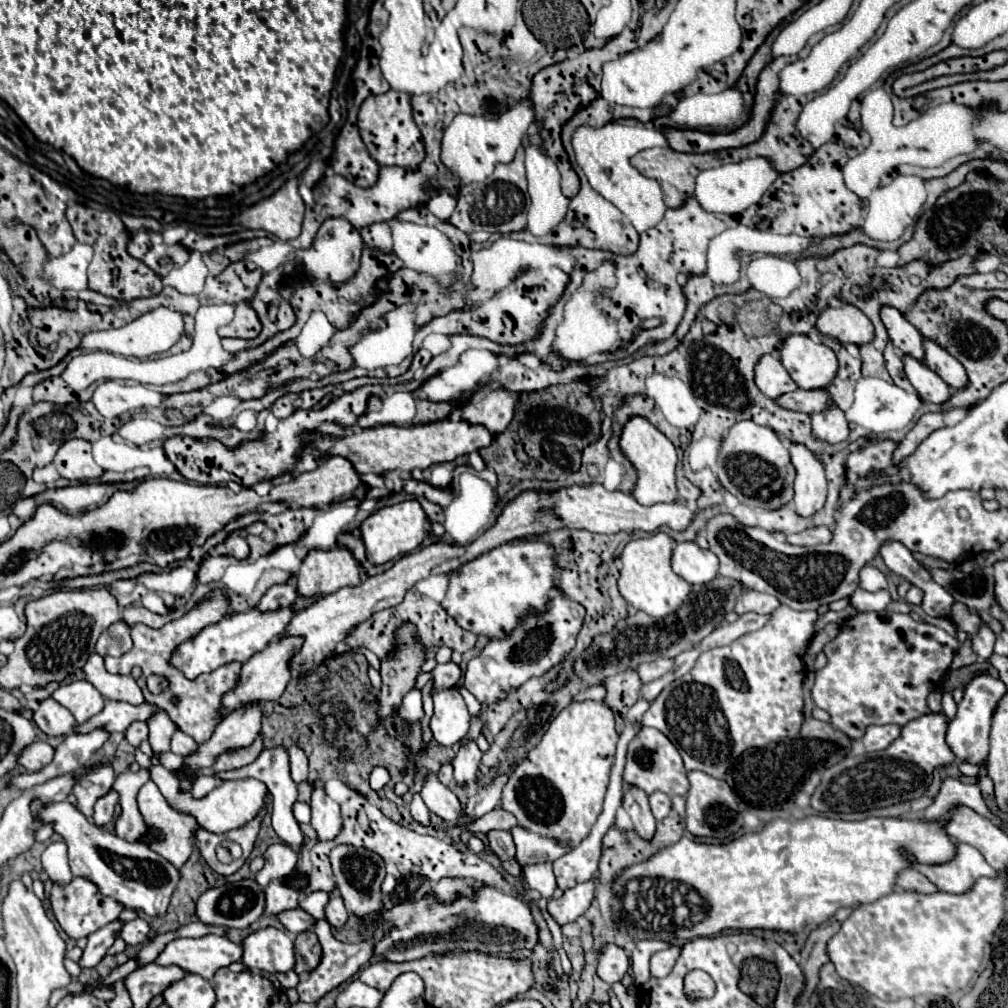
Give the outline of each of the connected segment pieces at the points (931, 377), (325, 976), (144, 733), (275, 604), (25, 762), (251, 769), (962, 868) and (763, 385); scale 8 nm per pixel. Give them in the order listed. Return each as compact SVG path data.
M904 357L904 369L906 369L908 381L918 391L922 401L942 405L950 399L950 395L952 395L950 387L934 371L930 371L924 363L916 363L916 359Z
M316 921L314 933L320 939L322 945L322 961L320 967L316 967L316 971L312 971L312 975L306 975L300 979L300 983L296 985L296 991L300 995L300 1001L304 1003L314 1003L318 999L322 999L330 989L342 985L344 981L348 981L352 975L356 975L360 971L362 965L366 965L372 957L374 957L374 941L362 941L362 943L342 943L338 939L332 937L330 925L326 921Z
M132 723L132 727L128 727L128 731L126 731L126 739L132 747L138 747L142 741L148 739L148 725L146 723Z
M294 581L270 587L268 593L256 605L256 609L260 613L264 613L264 611L276 611L276 609L282 609L282 607L294 605L296 603L296 587L292 587L292 583Z
M36 741L24 749L18 763L22 767L26 767L30 773L34 773L34 771L40 771L42 767L46 767L52 761L52 757L54 757L54 747L50 747L44 741Z
M276 747L276 749L268 749L268 751L262 751L258 755L258 759L246 767L240 767L236 771L222 771L218 773L220 779L242 779L242 777L254 777L254 779L260 779L268 785L268 791L270 791L270 797L272 797L272 829L276 831L278 839L286 845L290 845L294 851L300 851L302 845L304 845L304 835L298 827L298 821L294 819L294 813L292 813L292 807L296 803L296 797L298 797L298 791L296 791L296 783L292 781L290 777L290 767L288 767L288 753L282 749L282 747Z
M956 843L956 859L952 863L928 867L928 865L914 865L920 873L924 873L940 891L962 895L972 889L976 879L980 877L996 877L998 873L986 863L982 853L966 843Z
M764 355L756 365L756 385L766 397L774 401L784 393L798 389L798 385L792 381L776 355Z

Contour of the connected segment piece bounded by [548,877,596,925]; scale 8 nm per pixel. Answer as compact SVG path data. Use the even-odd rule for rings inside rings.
M596 877L564 891L564 895L560 899L548 901L548 911L558 921L558 925L576 921L578 915L588 911L590 903L594 899L594 887L596 887Z

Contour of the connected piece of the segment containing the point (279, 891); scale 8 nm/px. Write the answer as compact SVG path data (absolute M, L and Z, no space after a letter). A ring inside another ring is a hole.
M274 881L264 889L266 895L266 907L264 907L264 915L278 915L282 911L288 909L296 909L298 907L298 891Z

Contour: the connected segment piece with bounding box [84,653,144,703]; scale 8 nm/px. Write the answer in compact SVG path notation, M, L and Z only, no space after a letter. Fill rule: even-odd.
M92 655L84 667L86 679L110 701L128 701L128 703L144 703L142 691L136 685L134 677L112 675L104 667L104 659L100 655Z

